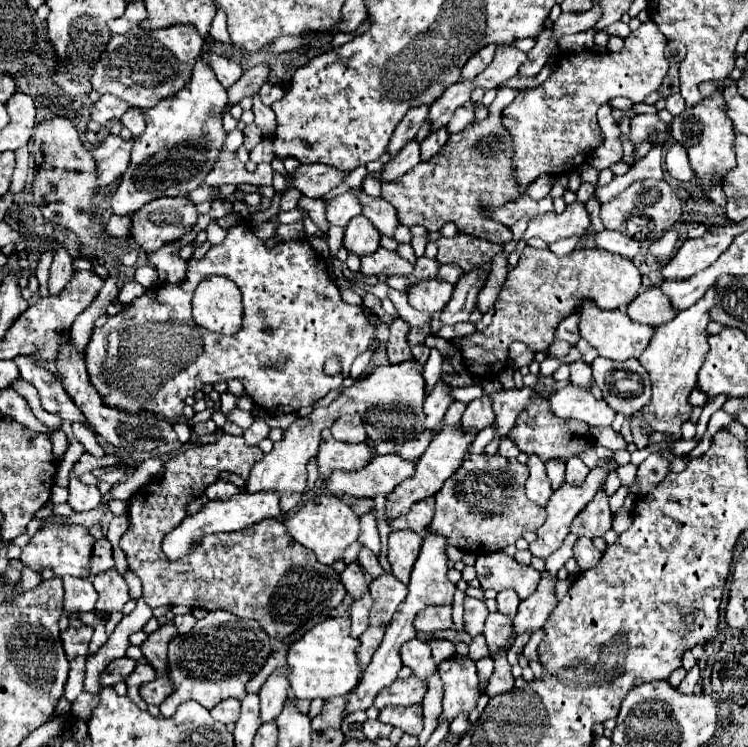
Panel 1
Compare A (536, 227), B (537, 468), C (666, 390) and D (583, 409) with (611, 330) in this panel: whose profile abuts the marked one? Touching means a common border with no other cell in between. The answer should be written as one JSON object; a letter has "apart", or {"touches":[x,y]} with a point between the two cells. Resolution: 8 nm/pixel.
{"A":"apart","B":"apart","C":{"touches":[648,343]},"D":"apart"}

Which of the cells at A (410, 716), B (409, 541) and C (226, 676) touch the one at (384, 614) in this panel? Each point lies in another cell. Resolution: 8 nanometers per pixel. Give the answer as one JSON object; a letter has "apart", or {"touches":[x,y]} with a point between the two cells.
{"A":"apart","B":{"touches":[399,580]},"C":"apart"}

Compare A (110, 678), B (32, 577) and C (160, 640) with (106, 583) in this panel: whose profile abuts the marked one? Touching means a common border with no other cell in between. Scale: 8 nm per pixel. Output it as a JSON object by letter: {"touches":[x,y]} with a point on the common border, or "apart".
{"A":"apart","B":"apart","C":"apart"}

